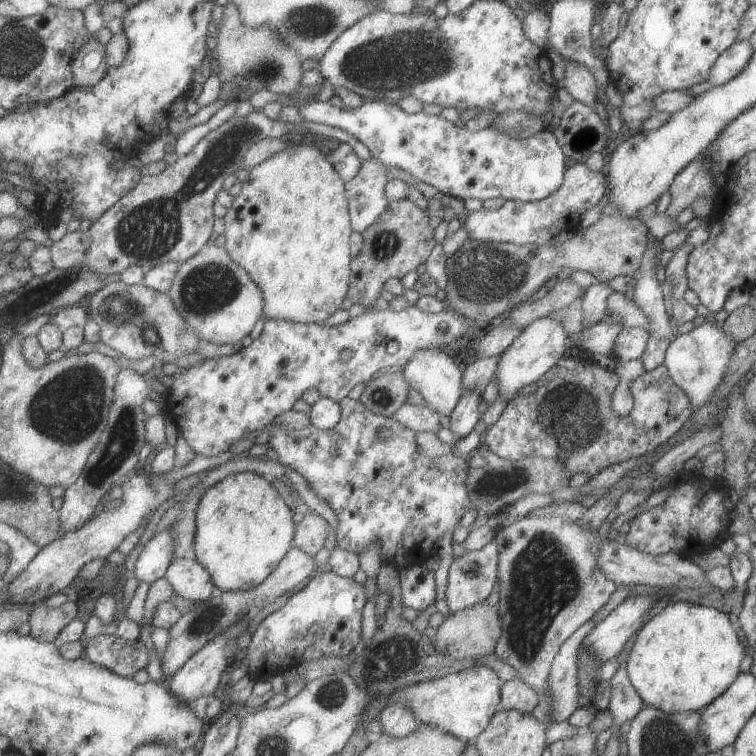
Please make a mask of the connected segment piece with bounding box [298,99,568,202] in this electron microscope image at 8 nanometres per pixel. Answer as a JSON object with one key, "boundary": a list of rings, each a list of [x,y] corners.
{"boundary":[[[312,99],[298,108],[298,112],[304,122],[344,129],[361,141],[372,157],[381,160],[385,168],[401,169],[441,194],[463,201],[467,198],[481,202],[491,198],[524,202],[542,200],[561,186],[568,165],[551,131],[515,137],[488,124],[472,132],[459,122],[447,122],[440,115],[407,114],[385,100],[367,100],[361,108],[347,109]]]}

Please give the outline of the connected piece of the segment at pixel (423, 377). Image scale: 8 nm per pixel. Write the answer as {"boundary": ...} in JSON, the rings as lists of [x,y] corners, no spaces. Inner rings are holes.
{"boundary":[[[445,349],[417,350],[409,358],[408,364],[402,368],[401,374],[411,384],[411,390],[415,390],[433,412],[437,412],[440,417],[448,417],[462,394],[461,376],[463,367],[456,362],[455,358],[449,357]]]}

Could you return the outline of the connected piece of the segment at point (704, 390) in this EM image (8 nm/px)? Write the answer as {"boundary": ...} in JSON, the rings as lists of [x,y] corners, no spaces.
{"boundary":[[[710,317],[699,326],[694,326],[691,332],[677,335],[668,344],[664,353],[664,366],[671,381],[687,398],[693,410],[705,406],[709,398],[713,398],[717,386],[725,378],[729,368],[729,356],[733,354],[735,340],[721,330],[721,322],[717,317]]]}

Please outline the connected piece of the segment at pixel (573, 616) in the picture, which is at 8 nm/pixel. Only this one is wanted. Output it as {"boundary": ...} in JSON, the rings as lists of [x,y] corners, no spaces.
{"boundary":[[[533,516],[524,517],[509,526],[505,526],[502,529],[496,531],[495,539],[493,542],[498,548],[498,563],[497,563],[497,578],[496,581],[499,583],[499,598],[497,602],[497,614],[498,614],[498,625],[501,627],[501,634],[495,643],[493,653],[505,664],[509,664],[512,668],[515,668],[517,675],[515,678],[525,681],[537,694],[538,698],[547,694],[550,697],[548,702],[548,710],[552,707],[552,697],[548,690],[548,674],[550,669],[551,661],[557,652],[557,649],[563,644],[563,641],[574,631],[579,628],[585,621],[591,619],[601,606],[606,602],[607,598],[611,596],[611,593],[617,588],[614,582],[605,578],[605,575],[597,566],[596,560],[600,549],[601,538],[596,530],[591,528],[583,528],[579,526],[577,521],[570,521],[569,519],[560,518],[559,516],[551,516],[551,518]]]}

